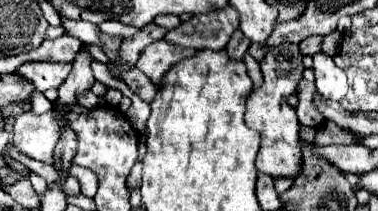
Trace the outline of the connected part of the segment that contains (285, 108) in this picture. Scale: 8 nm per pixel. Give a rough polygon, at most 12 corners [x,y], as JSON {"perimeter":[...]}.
{"perimeter":[[284,41],[260,61],[264,83],[246,99],[262,135],[256,167],[296,177],[300,123],[286,97],[304,71]]}

